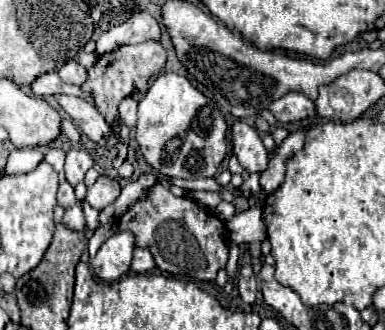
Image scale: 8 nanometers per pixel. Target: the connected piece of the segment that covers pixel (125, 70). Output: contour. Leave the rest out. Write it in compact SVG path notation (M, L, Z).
M147 40L147 42L141 42L141 44L133 44L133 46L119 46L115 52L99 56L95 66L87 72L89 74L87 82L81 88L95 96L97 110L113 126L117 116L119 116L119 112L117 112L119 102L125 96L131 96L135 90L147 92L149 80L153 76L161 74L161 70L165 68L165 62L167 62L167 52L163 50L163 46L157 40Z

